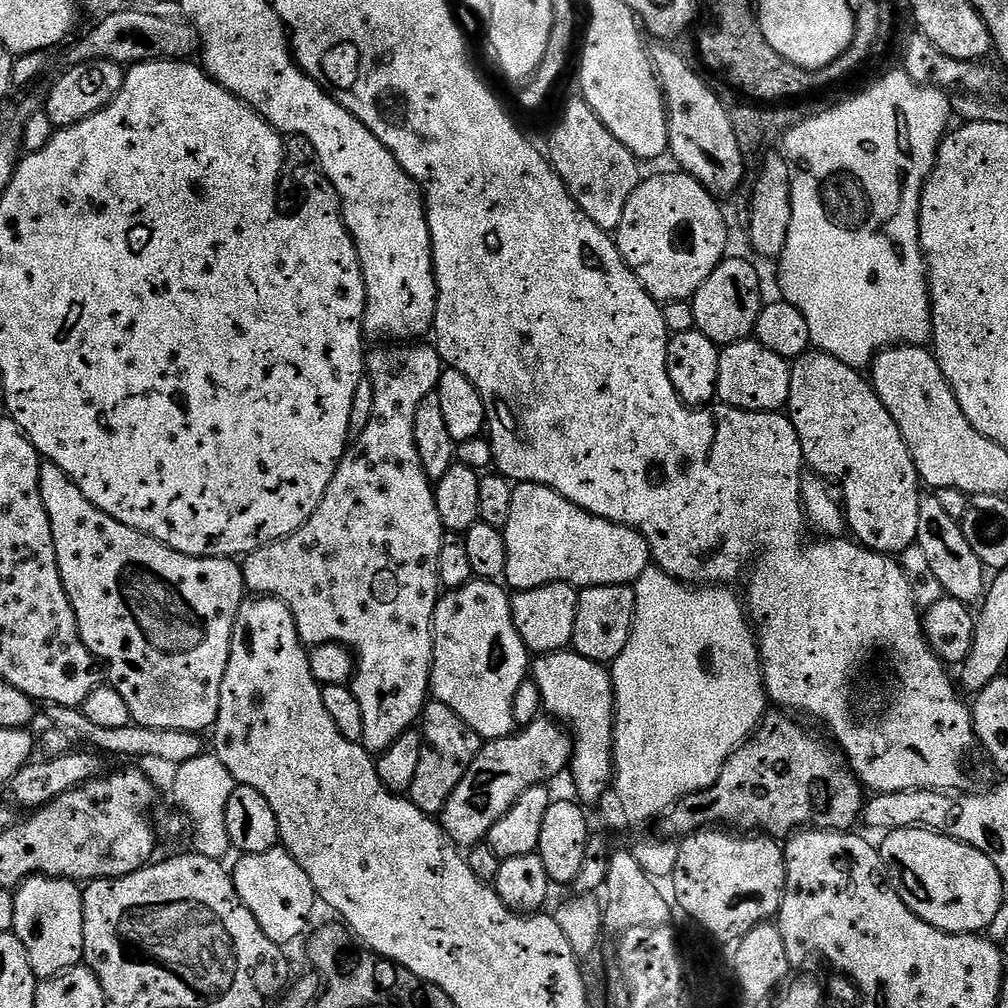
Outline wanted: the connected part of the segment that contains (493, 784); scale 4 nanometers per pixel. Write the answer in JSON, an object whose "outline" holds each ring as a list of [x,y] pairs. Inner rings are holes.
{"outline":[[[551,718],[535,720],[533,724],[523,725],[512,735],[501,740],[489,740],[481,747],[480,753],[474,758],[472,765],[466,770],[462,782],[450,794],[444,811],[440,813],[438,820],[442,825],[449,841],[457,846],[475,846],[487,841],[488,831],[518,802],[518,798],[527,788],[533,784],[544,784],[552,780],[560,771],[569,767],[572,758],[572,737],[557,721]]]}

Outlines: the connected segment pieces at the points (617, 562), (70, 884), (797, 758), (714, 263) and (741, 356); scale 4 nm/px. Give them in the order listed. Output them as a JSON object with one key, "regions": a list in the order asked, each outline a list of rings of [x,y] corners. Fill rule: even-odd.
{"regions":[[[[517,483],[512,493],[510,522],[502,529],[506,542],[503,579],[508,580],[509,589],[525,592],[547,584],[570,584],[577,590],[611,584],[632,586],[650,567],[652,551],[640,532],[592,516],[541,484]]],[[[29,876],[15,889],[12,898],[16,936],[26,946],[26,954],[30,958],[30,966],[40,980],[48,980],[51,976],[61,976],[69,968],[75,968],[84,958],[84,923],[82,922],[82,902],[84,893],[81,885],[75,880],[60,880],[57,876]]],[[[769,711],[747,742],[724,763],[714,786],[696,792],[693,796],[684,797],[667,813],[669,830],[680,832],[679,834],[691,834],[709,826],[727,826],[732,830],[759,829],[761,833],[773,838],[784,838],[793,830],[804,830],[809,826],[829,832],[851,829],[851,824],[863,813],[866,803],[865,789],[854,782],[847,759],[835,747],[827,748],[822,741],[815,740],[802,725],[795,724],[791,719],[795,720],[783,711]]],[[[679,170],[671,171],[665,176],[641,179],[634,194],[630,194],[630,202],[626,202],[626,210],[622,210],[622,222],[614,233],[616,248],[629,270],[657,302],[691,301],[702,282],[706,282],[725,259],[724,251],[728,248],[728,224],[724,221],[723,210],[716,205],[719,204],[717,197],[710,195],[693,176]]],[[[755,338],[740,340],[720,348],[716,395],[719,403],[730,408],[747,412],[778,412],[787,405],[791,377],[789,361],[766,350],[766,346],[759,344]]]]}

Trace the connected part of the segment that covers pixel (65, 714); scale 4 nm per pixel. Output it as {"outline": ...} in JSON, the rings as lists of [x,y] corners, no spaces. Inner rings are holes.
{"outline":[[[57,704],[47,709],[48,724],[62,730],[69,741],[81,740],[81,745],[95,750],[97,753],[109,752],[112,756],[145,756],[146,759],[161,760],[164,764],[179,766],[182,762],[190,762],[190,758],[198,758],[204,751],[204,744],[199,735],[182,730],[162,730],[161,728],[143,728],[140,724],[127,724],[118,730],[109,730],[102,726],[94,726],[90,718],[80,708],[63,708]]]}

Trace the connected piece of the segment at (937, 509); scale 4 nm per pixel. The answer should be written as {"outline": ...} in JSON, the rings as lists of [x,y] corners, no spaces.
{"outline":[[[934,494],[923,497],[918,506],[918,534],[915,547],[926,554],[930,561],[930,570],[934,570],[934,578],[944,588],[945,597],[957,600],[969,606],[976,606],[983,601],[986,591],[986,569],[984,564],[970,550],[970,542],[966,542],[966,534],[960,529],[960,521],[950,518],[942,511],[942,505]]]}

